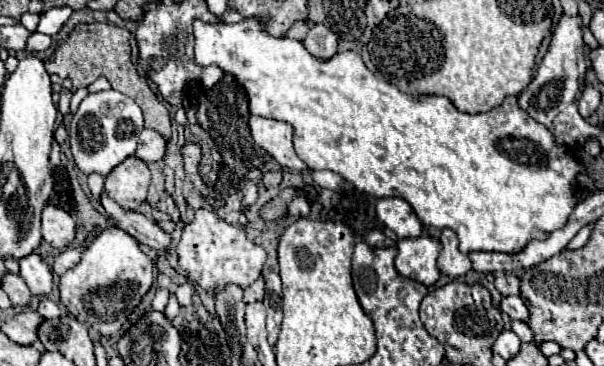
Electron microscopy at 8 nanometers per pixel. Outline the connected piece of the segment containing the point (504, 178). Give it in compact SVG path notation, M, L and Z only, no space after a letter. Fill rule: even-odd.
M252 16L252 18L244 18L238 24L226 24L226 22L204 22L200 18L194 18L192 28L194 28L194 54L196 54L196 64L202 68L208 66L218 66L224 74L232 76L248 94L248 104L250 104L250 114L254 116L262 116L262 118L274 118L280 122L286 122L294 128L294 148L296 154L300 156L302 162L308 164L310 170L332 170L336 174L340 174L346 182L352 182L356 186L356 190L372 194L376 198L384 198L384 196L398 196L404 198L414 212L418 214L418 218L434 228L452 228L458 234L460 240L460 250L462 252L474 252L474 250L484 250L484 252L520 252L528 240L532 238L546 238L546 234L562 228L566 224L566 218L570 216L570 212L574 210L574 206L580 202L578 198L578 190L574 186L576 174L584 168L578 152L568 150L566 146L558 146L554 142L554 136L550 134L550 130L546 130L544 126L538 126L538 122L534 122L528 114L522 114L522 110L518 110L518 100L514 96L506 98L500 106L492 108L490 112L484 114L464 114L460 112L446 96L430 96L430 94L422 94L422 96L412 96L406 94L402 90L398 90L398 86L390 84L390 82L382 82L378 80L362 62L362 56L354 50L348 52L338 52L334 54L330 60L318 60L316 56L312 56L306 46L300 40L294 38L274 38L270 36L270 32L266 30L266 22L270 18L268 16Z

